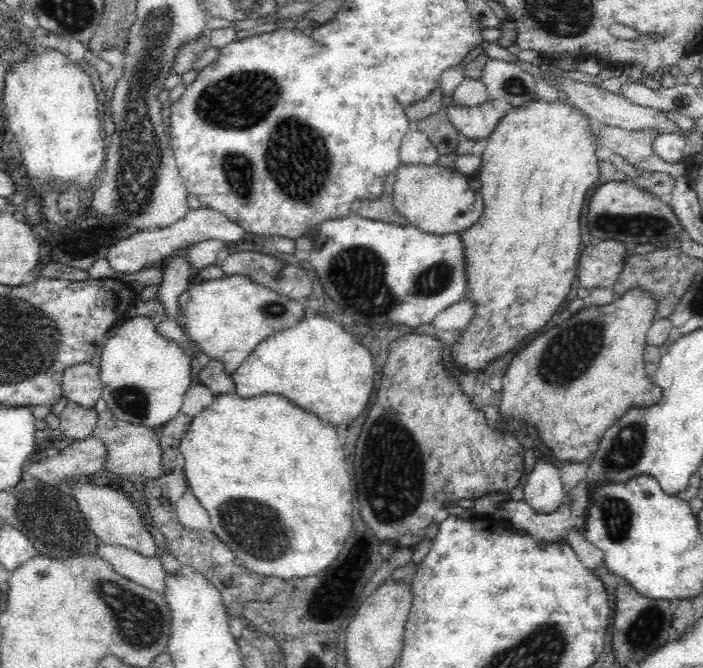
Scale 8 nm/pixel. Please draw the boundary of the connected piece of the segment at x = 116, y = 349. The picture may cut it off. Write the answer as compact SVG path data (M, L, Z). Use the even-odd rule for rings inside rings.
M142 315L126 317L105 340L100 357L101 407L110 409L117 418L157 430L181 412L186 390L190 388L190 355L176 341L158 333L156 320Z

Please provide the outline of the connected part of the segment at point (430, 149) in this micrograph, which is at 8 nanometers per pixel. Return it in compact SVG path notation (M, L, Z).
M409 130L401 140L399 148L401 164L418 164L421 162L430 166L439 158L438 151L433 147L429 138L423 132Z

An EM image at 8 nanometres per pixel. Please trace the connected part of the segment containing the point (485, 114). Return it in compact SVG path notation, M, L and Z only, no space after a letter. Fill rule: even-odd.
M449 101L444 104L444 108L448 119L452 121L460 136L472 138L474 141L487 139L496 124L500 122L500 118L507 113L494 108L491 101L472 108L456 106Z

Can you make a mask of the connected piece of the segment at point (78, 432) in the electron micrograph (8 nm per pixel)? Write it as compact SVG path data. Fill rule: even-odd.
M68 401L66 408L59 416L59 430L74 440L90 437L98 424L99 409L81 408L76 402Z

